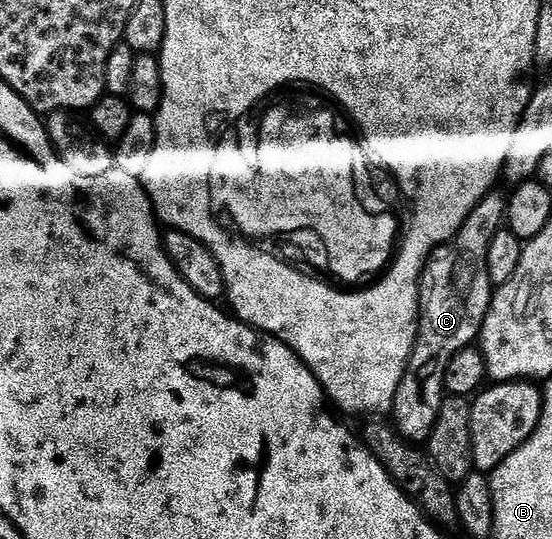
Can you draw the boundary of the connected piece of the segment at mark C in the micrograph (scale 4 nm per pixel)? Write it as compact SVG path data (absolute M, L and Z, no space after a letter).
M490 193L477 202L475 209L469 214L467 221L459 228L456 235L441 247L435 248L421 276L421 314L417 321L417 340L413 346L403 381L399 385L399 393L395 393L391 412L391 421L397 428L397 432L414 445L428 444L429 434L435 425L435 417L439 417L441 403L447 398L445 390L447 365L451 357L455 357L455 353L459 353L465 347L474 346L493 300L495 282L493 283L492 277L489 276L489 250L493 247L493 238L496 237L497 230L500 227L502 230L506 222L507 206L506 196L497 194Z

